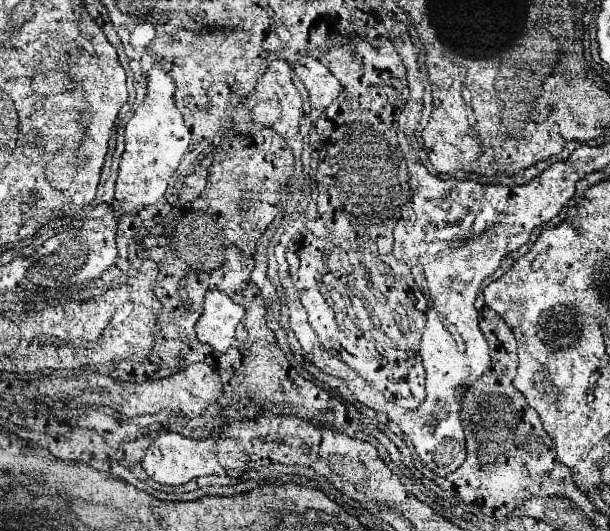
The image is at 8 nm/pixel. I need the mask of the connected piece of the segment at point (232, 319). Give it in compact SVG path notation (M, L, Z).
M208 291L204 311L196 323L200 343L214 347L214 331L234 331L244 315L244 307L234 303L224 291Z

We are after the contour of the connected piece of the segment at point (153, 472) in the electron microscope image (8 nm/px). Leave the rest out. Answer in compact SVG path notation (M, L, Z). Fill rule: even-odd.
M176 431L162 433L154 441L154 447L150 447L144 457L144 469L148 469L150 477L162 479L162 483L170 483L170 485L180 485L180 483L186 483L200 475L224 473L222 461L216 459L216 441L214 439L190 439Z

